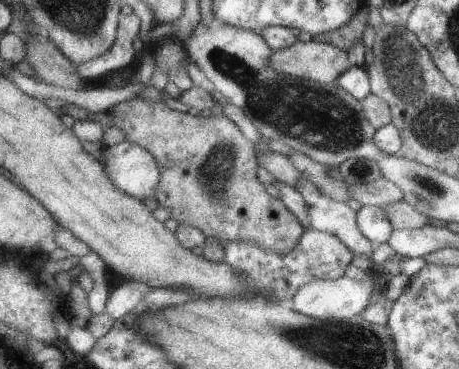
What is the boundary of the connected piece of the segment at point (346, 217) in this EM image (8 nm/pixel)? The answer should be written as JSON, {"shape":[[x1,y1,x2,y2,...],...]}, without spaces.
{"shape":[[301,175,294,188,306,204,310,230,318,230,337,237,352,255,372,255,374,245,357,228,356,212,346,202,338,202,320,191]]}

